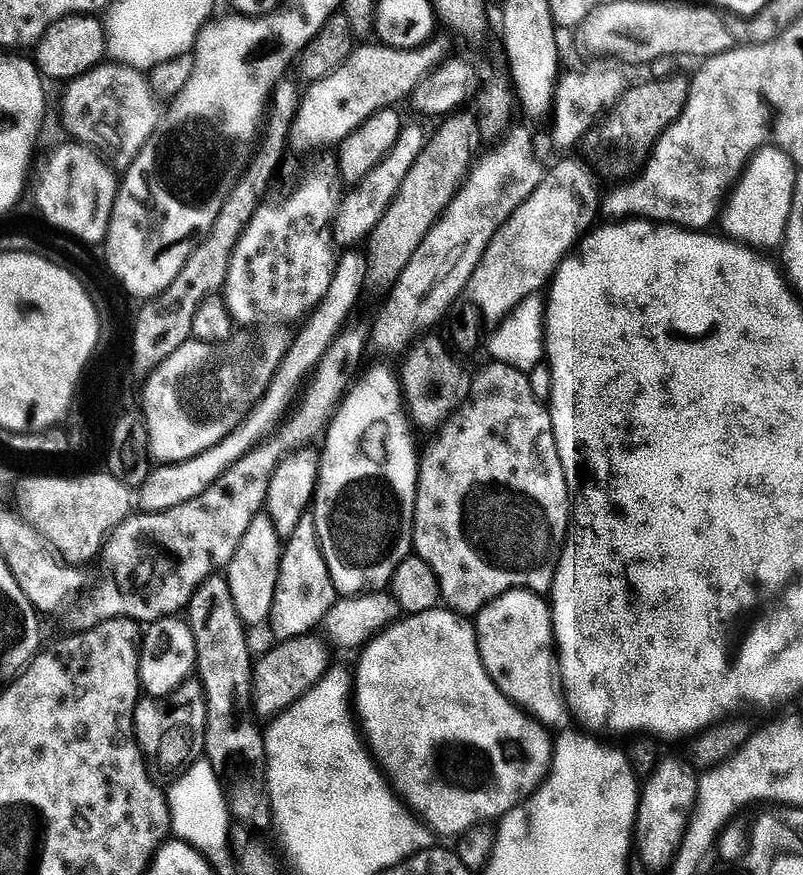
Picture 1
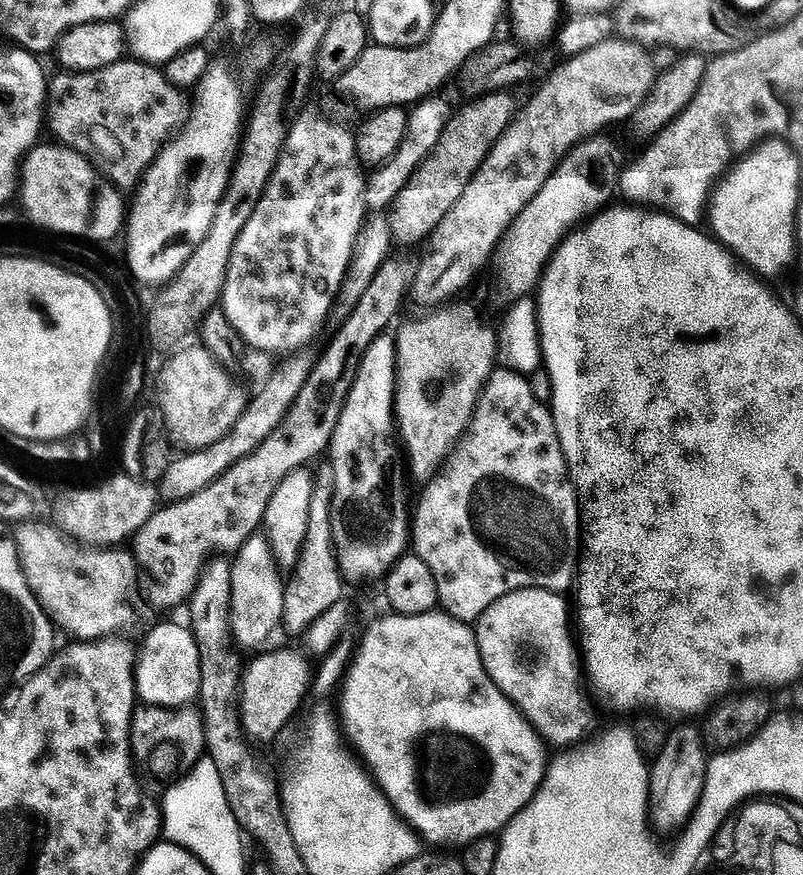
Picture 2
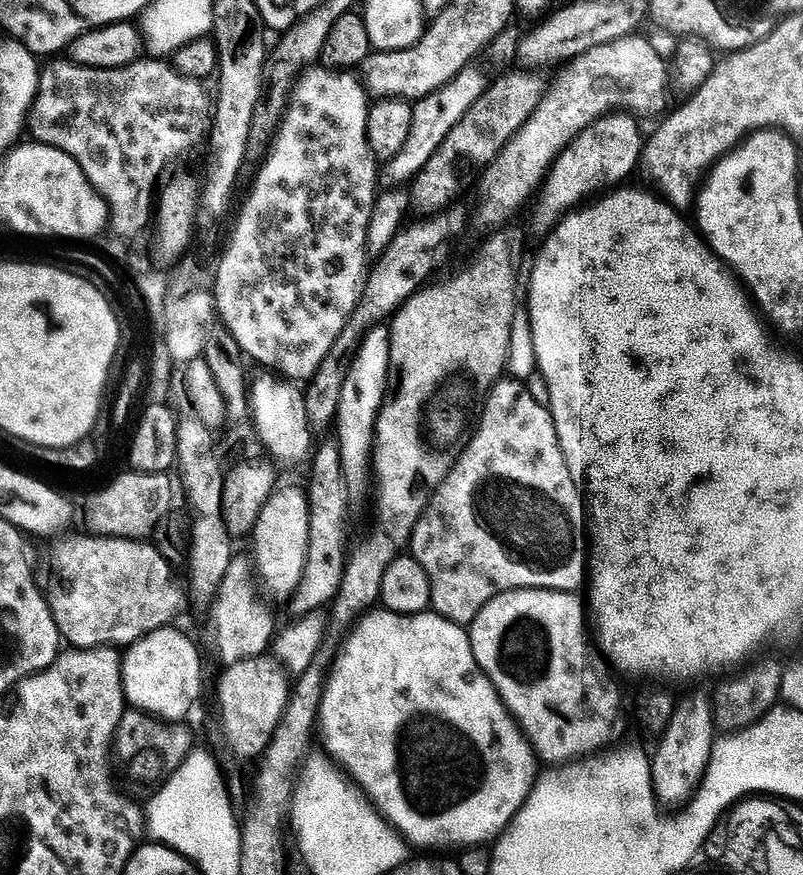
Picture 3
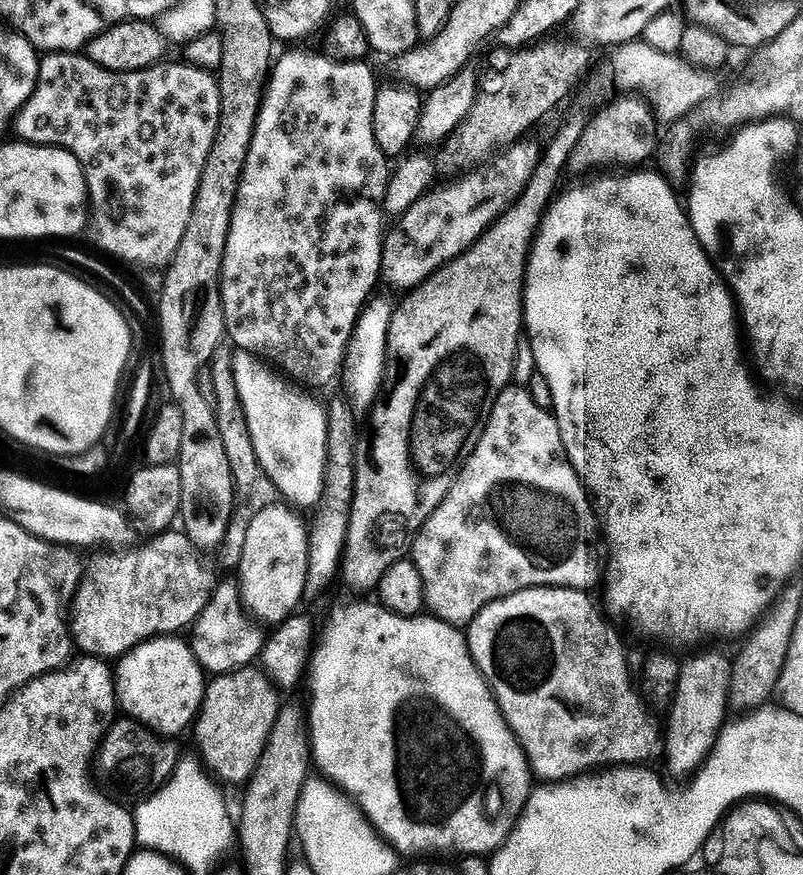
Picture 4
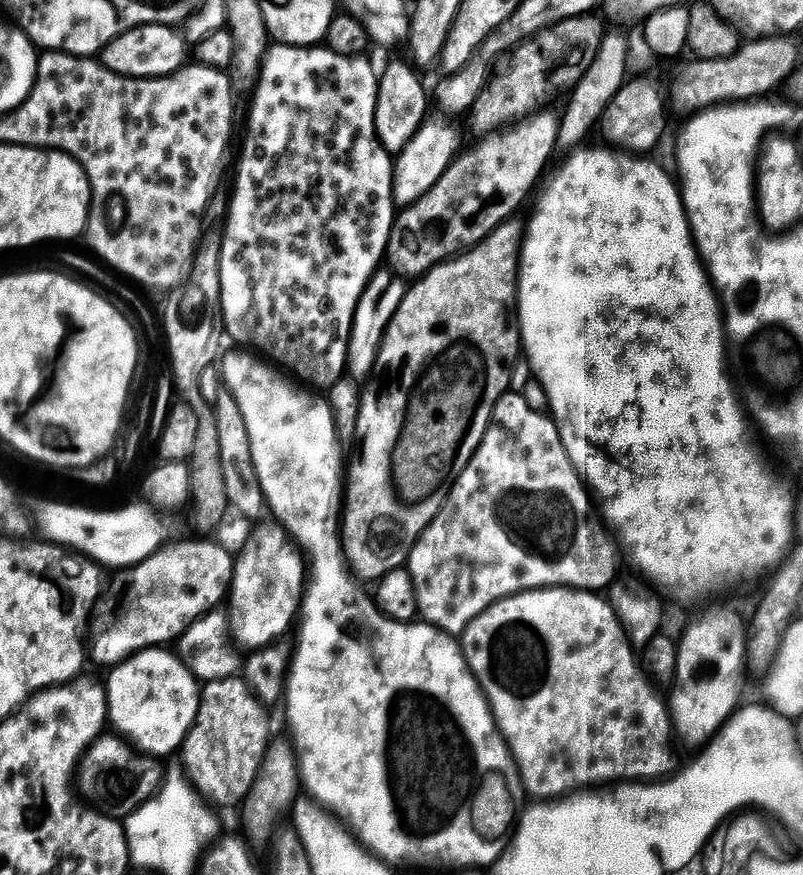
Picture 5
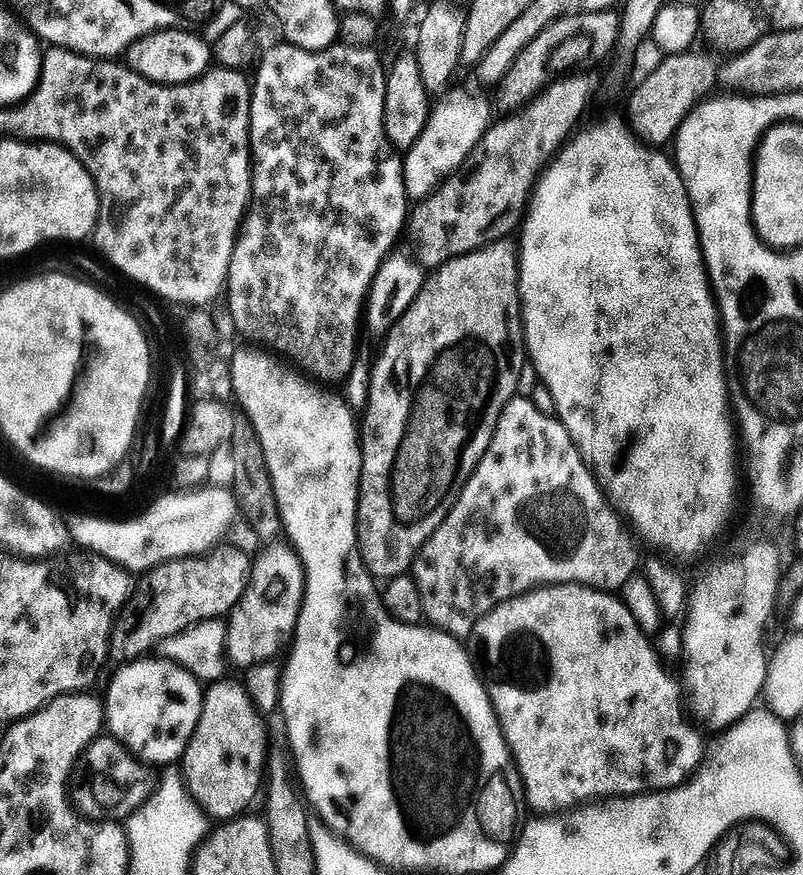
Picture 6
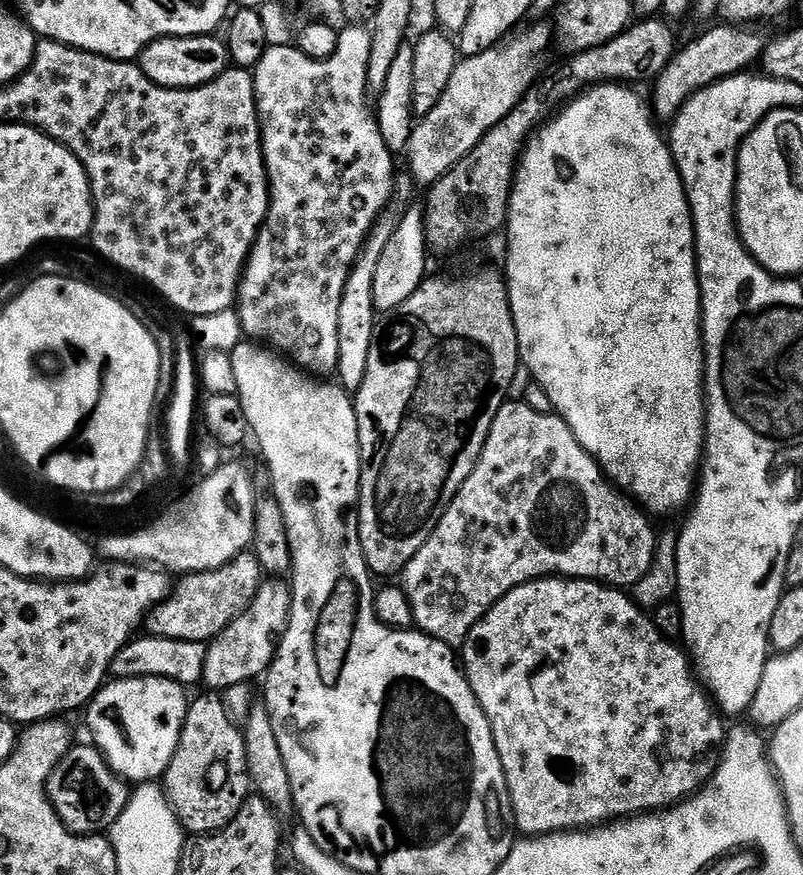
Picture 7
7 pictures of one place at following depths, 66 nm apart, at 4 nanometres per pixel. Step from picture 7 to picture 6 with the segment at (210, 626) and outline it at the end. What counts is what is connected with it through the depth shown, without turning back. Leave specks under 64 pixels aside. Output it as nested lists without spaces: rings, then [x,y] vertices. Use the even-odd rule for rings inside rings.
[[[217,546],[206,556],[171,560],[147,573],[112,628],[111,659],[133,661],[147,653],[151,644],[159,645],[195,624],[227,617],[244,596],[254,561],[242,549],[228,547]]]

